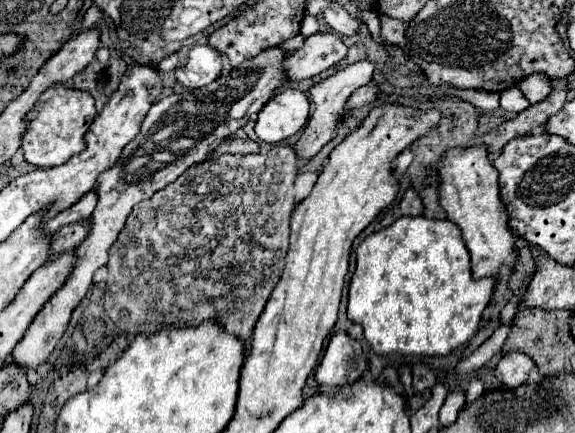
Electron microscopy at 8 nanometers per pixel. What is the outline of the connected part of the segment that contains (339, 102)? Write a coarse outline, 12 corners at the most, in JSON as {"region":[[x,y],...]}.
{"region":[[354,62],[310,88],[314,114],[296,142],[308,162],[338,130],[344,102],[372,80]]}

